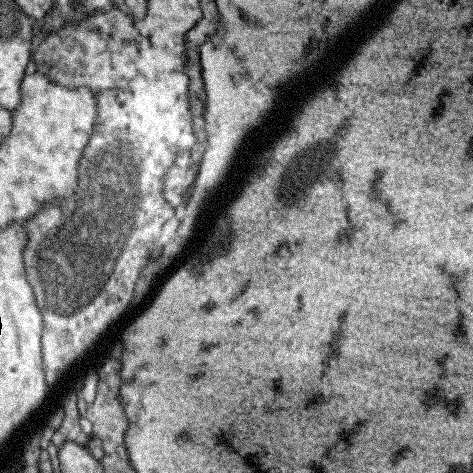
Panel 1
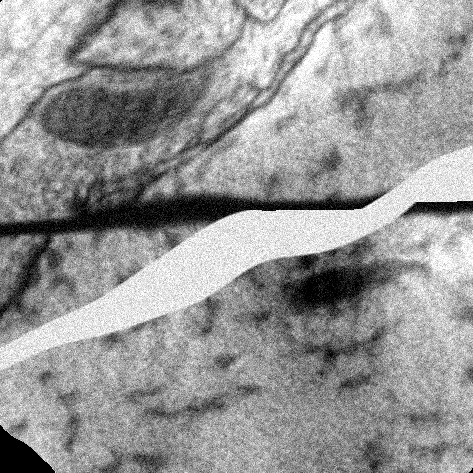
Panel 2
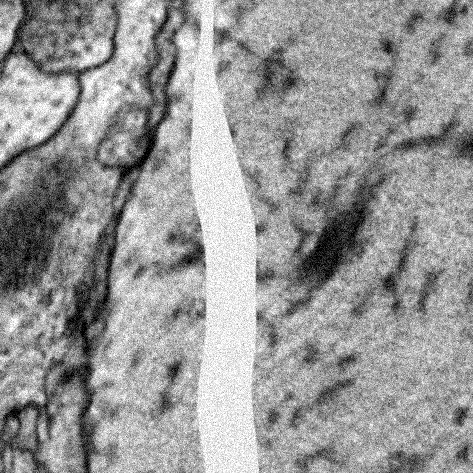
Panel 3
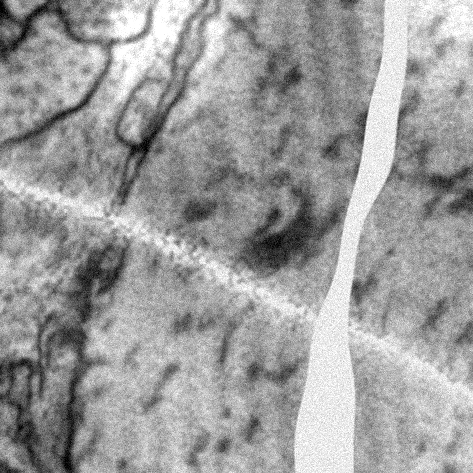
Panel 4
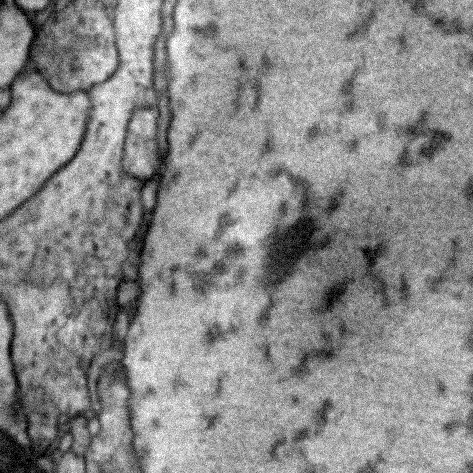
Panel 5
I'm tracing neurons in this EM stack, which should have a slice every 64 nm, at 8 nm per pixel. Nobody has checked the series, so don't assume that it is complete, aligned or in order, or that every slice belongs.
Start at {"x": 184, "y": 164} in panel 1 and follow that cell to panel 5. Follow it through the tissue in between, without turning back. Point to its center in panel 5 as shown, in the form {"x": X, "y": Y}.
{"x": 141, "y": 162}

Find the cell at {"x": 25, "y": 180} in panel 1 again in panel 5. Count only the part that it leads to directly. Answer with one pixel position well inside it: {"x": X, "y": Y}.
{"x": 29, "y": 142}

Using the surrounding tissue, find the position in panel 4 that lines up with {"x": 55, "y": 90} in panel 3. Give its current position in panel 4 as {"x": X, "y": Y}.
{"x": 85, "y": 56}

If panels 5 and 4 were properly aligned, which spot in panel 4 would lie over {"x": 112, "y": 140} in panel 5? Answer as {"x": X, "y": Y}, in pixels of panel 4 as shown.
{"x": 116, "y": 100}

